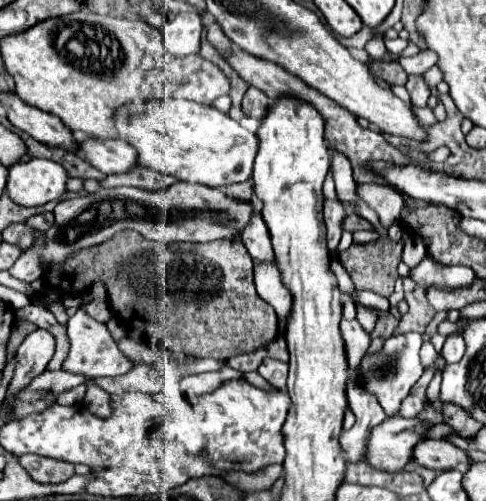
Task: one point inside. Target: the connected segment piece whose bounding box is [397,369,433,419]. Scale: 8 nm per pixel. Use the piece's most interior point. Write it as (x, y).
(413, 405)

